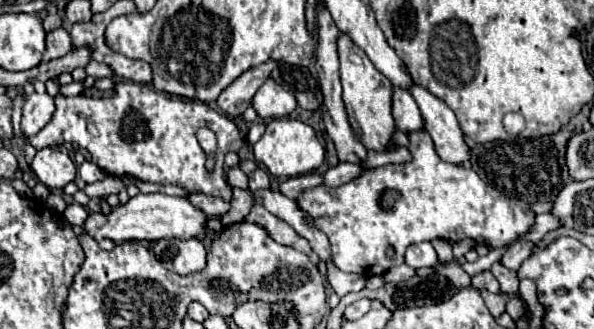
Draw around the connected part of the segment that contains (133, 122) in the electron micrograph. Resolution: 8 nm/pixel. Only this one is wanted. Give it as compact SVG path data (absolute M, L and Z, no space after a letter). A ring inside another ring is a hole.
M119 82L115 84L115 90L117 94L111 98L91 98L83 94L67 98L63 94L57 94L57 110L53 114L53 122L49 122L43 130L31 136L29 142L37 150L47 146L79 144L91 154L93 162L99 168L105 168L105 172L109 172L111 176L127 174L143 182L175 184L191 192L203 192L219 196L223 200L231 200L231 188L227 186L223 158L229 150L239 152L243 140L229 116L213 110L205 102L155 92L147 84ZM201 126L207 126L217 134L213 170L207 170L207 154L195 138L195 132Z

